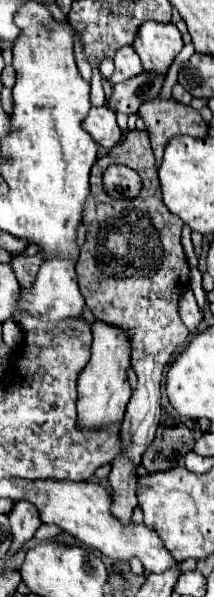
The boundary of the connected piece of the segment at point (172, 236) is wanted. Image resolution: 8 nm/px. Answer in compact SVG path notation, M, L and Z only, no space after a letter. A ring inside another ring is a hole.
M129 131L123 143L115 145L109 155L97 159L91 169L89 185L91 193L83 207L87 239L77 261L79 289L87 307L97 319L127 331L133 345L131 365L137 373L137 389L127 403L125 419L121 425L125 453L113 461L109 475L113 489L111 513L117 521L129 525L137 505L135 467L141 463L141 455L151 445L151 439L159 427L161 373L165 365L189 341L189 331L177 311L179 297L189 289L189 265L181 247L183 223L177 215L171 215L163 203L155 157L149 145L149 135L145 131ZM113 163L127 165L141 175L143 189L137 199L111 199L105 193L101 175Z

